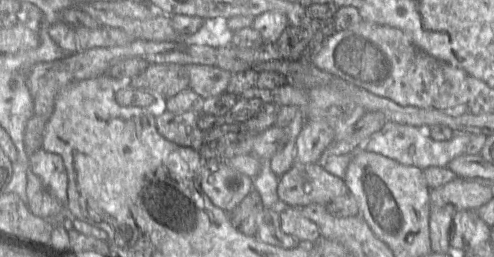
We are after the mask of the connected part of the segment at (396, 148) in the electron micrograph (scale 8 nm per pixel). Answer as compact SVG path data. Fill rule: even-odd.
M389 124L383 131L374 135L361 149L397 161L405 166L413 166L424 171L429 167L446 167L454 158L464 154L464 149L474 137L468 132L455 132L449 141L434 141L425 130L399 124Z

